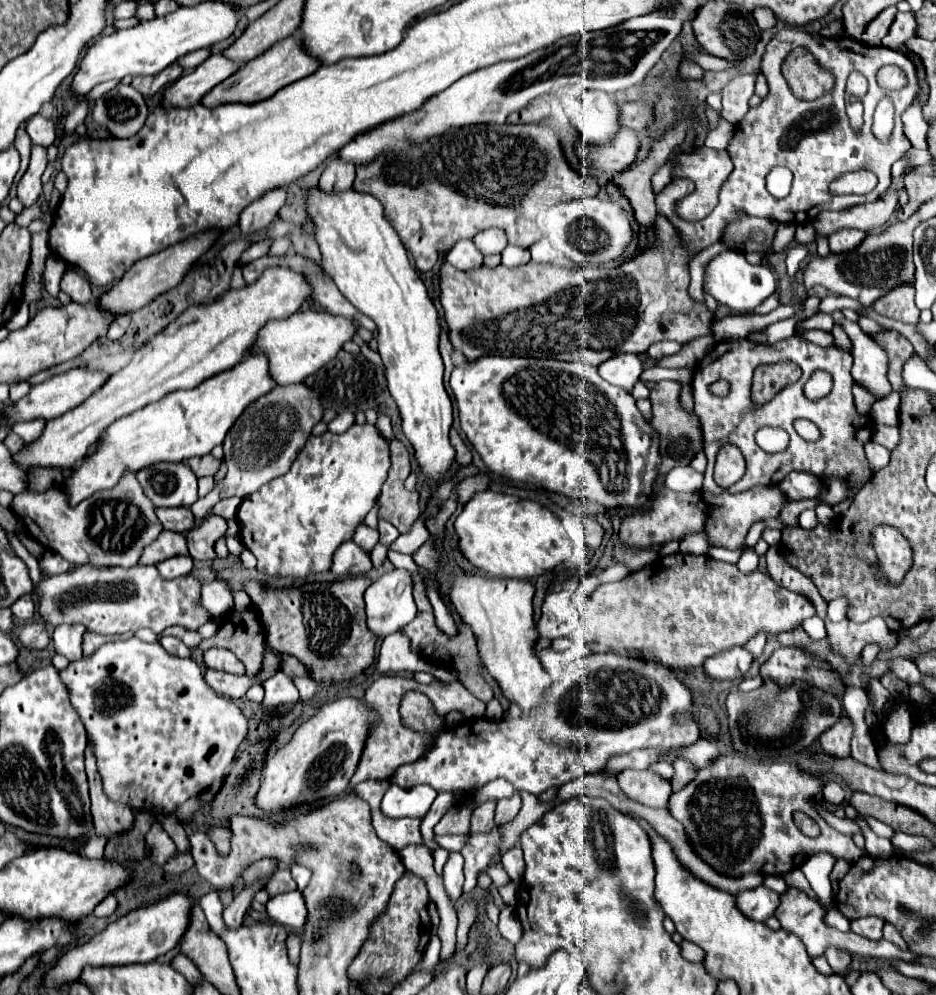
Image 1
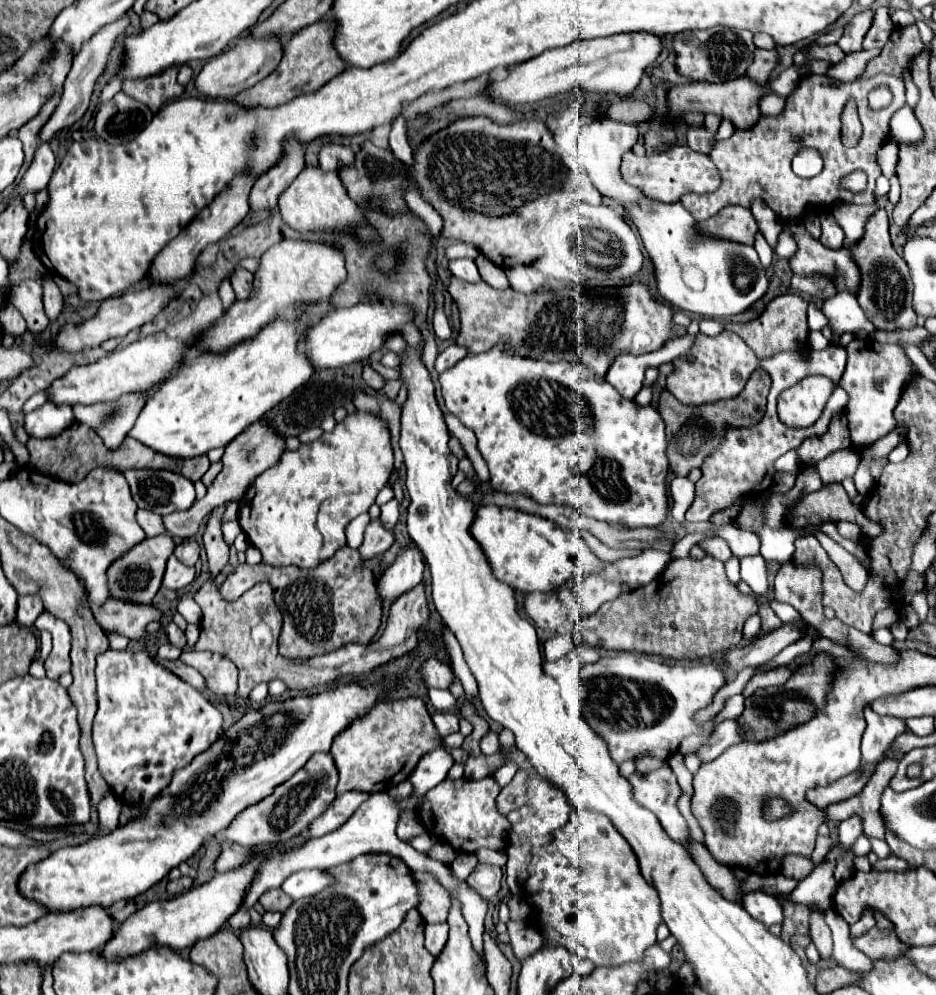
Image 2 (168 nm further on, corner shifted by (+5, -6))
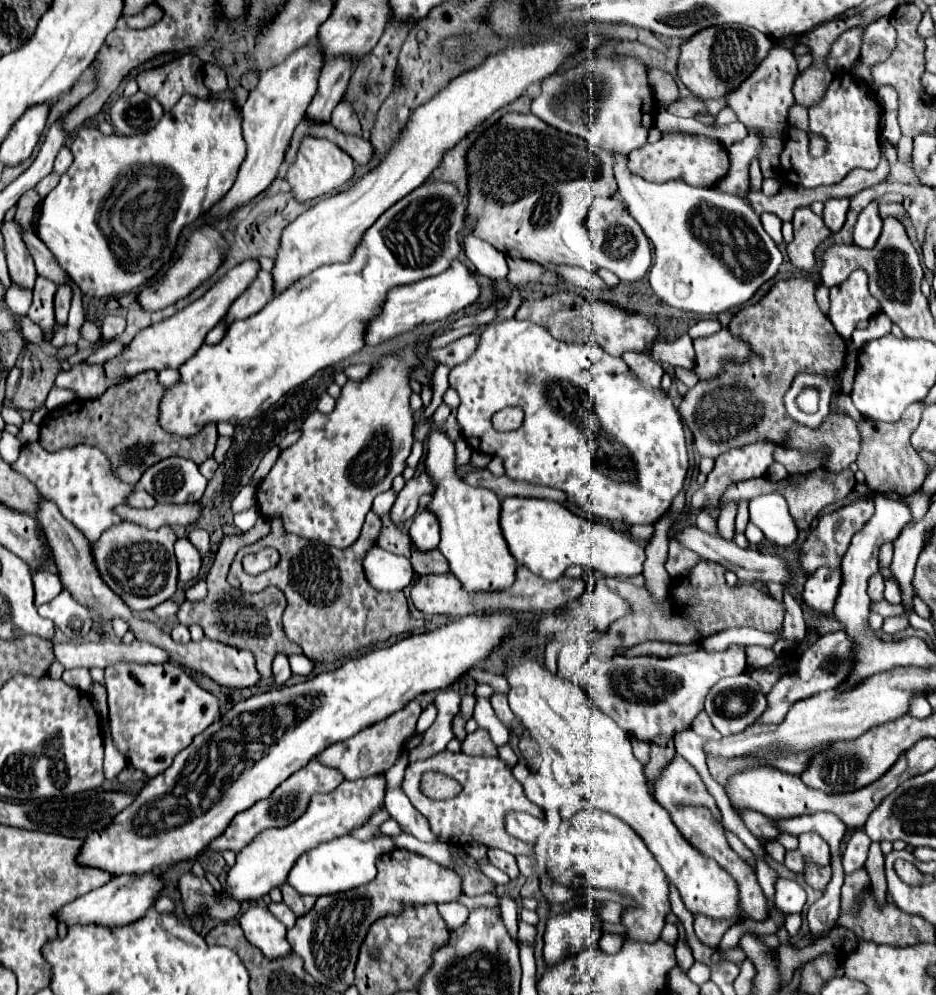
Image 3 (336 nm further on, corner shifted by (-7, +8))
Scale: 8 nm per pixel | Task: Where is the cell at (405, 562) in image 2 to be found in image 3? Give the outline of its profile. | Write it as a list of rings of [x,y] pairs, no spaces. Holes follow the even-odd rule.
[[[423,510],[419,516],[415,516],[411,528],[409,528],[411,544],[417,552],[431,552],[439,544],[439,524],[437,518]]]

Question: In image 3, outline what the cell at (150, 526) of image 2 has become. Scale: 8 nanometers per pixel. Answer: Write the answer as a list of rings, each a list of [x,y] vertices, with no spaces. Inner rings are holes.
[[[139,488],[135,492],[135,496],[131,496],[131,500],[129,500],[129,506],[133,506],[133,508],[153,508],[155,504],[157,504],[157,500]]]

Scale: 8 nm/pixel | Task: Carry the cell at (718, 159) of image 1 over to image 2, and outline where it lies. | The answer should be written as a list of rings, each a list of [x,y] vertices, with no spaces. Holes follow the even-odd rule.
[[[671,146],[665,152],[653,154],[653,156],[635,156],[633,152],[627,152],[623,156],[621,164],[621,174],[623,180],[641,188],[649,198],[659,200],[659,202],[679,202],[683,194],[697,192],[697,194],[707,194],[715,192],[721,184],[719,170],[711,162],[707,154],[695,152],[689,146]]]

